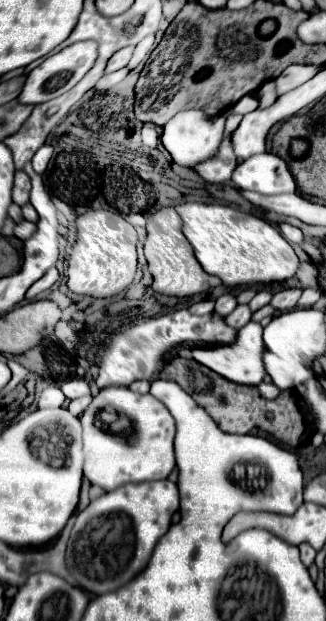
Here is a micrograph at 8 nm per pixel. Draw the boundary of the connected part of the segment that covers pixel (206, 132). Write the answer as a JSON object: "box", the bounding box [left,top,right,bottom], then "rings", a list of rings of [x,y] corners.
{"box":[160,110,225,168],"rings":[[[182,110],[168,120],[160,140],[176,164],[192,168],[196,162],[202,162],[204,158],[212,158],[212,154],[220,148],[220,138],[224,134],[225,122],[224,115],[210,118],[202,110]]]}

